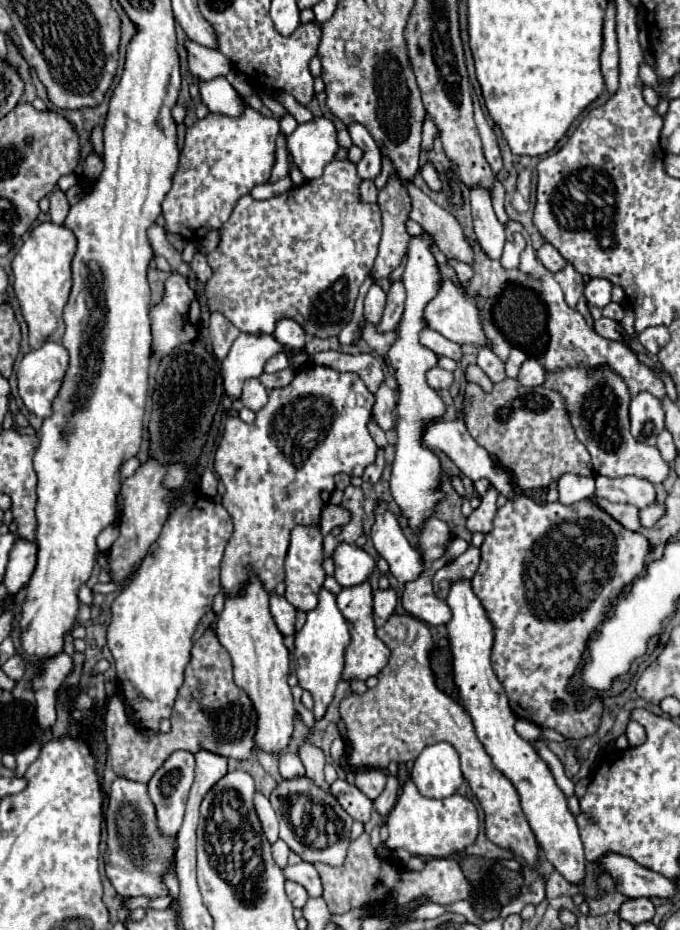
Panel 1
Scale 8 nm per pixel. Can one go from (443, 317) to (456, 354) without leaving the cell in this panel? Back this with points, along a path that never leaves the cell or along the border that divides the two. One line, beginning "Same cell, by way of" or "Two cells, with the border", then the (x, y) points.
Two cells, with the border (428, 328), (437, 331), (440, 335), (444, 335), (446, 339), (459, 343), (461, 346)

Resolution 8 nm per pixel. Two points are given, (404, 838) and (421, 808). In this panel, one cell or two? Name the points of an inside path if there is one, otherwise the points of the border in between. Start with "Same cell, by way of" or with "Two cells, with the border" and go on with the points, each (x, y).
Same cell, by way of (409, 830)

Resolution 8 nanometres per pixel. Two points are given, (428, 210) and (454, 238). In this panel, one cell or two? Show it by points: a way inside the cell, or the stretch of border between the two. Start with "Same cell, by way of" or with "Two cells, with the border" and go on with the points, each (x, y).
Same cell, by way of (449, 230)

